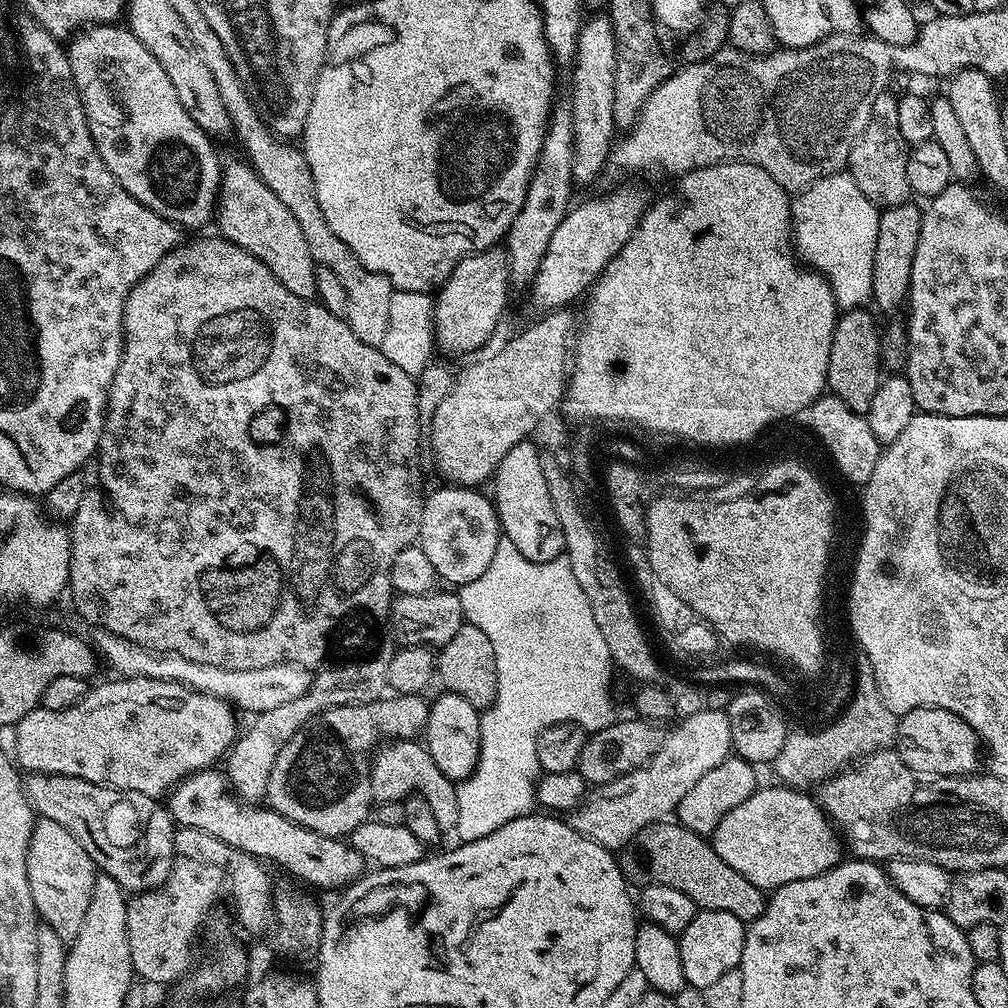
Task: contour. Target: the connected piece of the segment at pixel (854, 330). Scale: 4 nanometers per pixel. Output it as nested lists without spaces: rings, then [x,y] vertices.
[[[867,307],[849,308],[841,311],[836,318],[834,338],[830,342],[830,362],[828,363],[827,391],[842,398],[850,410],[866,414],[870,401],[882,379],[882,328],[876,325]]]

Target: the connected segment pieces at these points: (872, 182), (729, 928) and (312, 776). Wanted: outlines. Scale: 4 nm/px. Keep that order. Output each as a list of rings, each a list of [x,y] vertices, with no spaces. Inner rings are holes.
[[[885,90],[874,98],[874,110],[870,110],[870,122],[866,122],[866,130],[854,142],[850,150],[846,168],[858,182],[858,190],[870,198],[877,209],[909,203],[913,195],[910,182],[906,182],[906,162],[910,145],[902,138],[902,129],[898,126],[898,96],[892,90]]]
[[[726,910],[697,911],[690,926],[678,933],[685,985],[702,990],[720,975],[739,968],[745,931],[745,921],[734,918],[734,914],[726,914]]]
[[[392,694],[369,704],[347,704],[312,716],[302,730],[282,746],[274,770],[270,770],[267,803],[280,815],[298,826],[308,827],[320,835],[344,838],[369,819],[373,807],[370,786],[370,753],[381,742],[410,740],[419,737],[428,725],[429,701],[423,695]]]

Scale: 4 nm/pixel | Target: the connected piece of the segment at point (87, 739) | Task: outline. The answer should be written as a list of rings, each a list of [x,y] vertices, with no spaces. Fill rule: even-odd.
[[[126,676],[111,679],[106,681],[105,684],[98,685],[97,688],[96,685],[89,687],[88,693],[74,706],[70,706],[70,710],[46,710],[38,707],[26,715],[25,718],[22,718],[14,728],[14,732],[16,732],[14,738],[14,746],[16,748],[16,752],[14,751],[15,763],[28,774],[45,772],[47,776],[62,774],[63,776],[73,776],[74,778],[86,778],[86,782],[105,784],[111,788],[121,788],[122,790],[130,790],[138,794],[164,798],[169,795],[180,781],[193,772],[211,769],[216,764],[215,760],[223,761],[228,755],[229,748],[235,744],[238,735],[238,727],[236,728],[237,713],[232,705],[226,703],[222,698],[214,698],[210,694],[196,692],[193,688],[187,688],[178,682],[162,682],[161,680],[146,678],[145,676]]]

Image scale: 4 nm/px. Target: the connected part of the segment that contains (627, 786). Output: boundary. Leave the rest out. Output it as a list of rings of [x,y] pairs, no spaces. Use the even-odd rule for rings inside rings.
[[[701,707],[699,711],[690,713],[673,732],[669,731],[658,754],[649,758],[641,768],[630,770],[612,782],[593,787],[583,802],[572,809],[572,828],[598,846],[617,850],[631,845],[646,825],[659,824],[671,817],[678,802],[682,802],[682,798],[686,798],[687,792],[694,787],[694,782],[698,782],[702,774],[714,770],[714,766],[721,764],[730,754],[727,747],[712,752],[712,740],[719,736],[727,738],[730,734],[728,713],[706,707]]]

